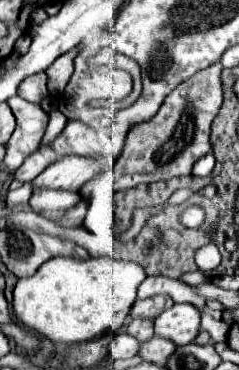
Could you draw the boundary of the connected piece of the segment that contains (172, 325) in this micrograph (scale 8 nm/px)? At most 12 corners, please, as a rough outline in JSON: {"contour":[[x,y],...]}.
{"contour":[[173,304],[155,318],[155,334],[179,346],[193,342],[199,310]]}

